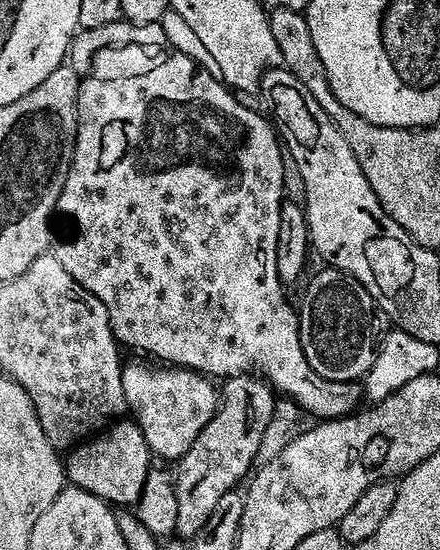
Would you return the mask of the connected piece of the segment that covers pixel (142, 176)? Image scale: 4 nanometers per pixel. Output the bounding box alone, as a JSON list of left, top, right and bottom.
[58,47,367,421]

